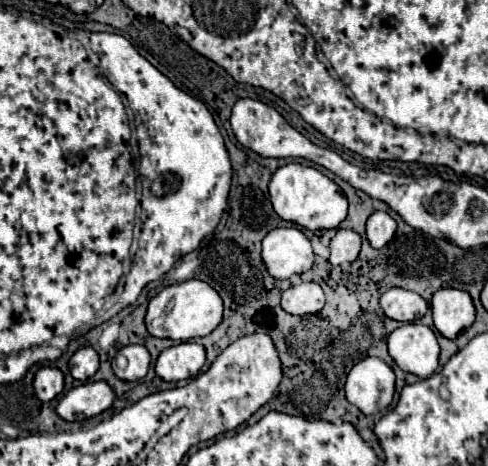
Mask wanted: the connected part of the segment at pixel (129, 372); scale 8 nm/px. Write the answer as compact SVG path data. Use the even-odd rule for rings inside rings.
M129 344L129 346L123 346L119 350L121 356L127 358L127 366L121 368L117 362L113 362L113 372L117 378L121 380L139 380L147 374L149 370L149 350L141 344Z

